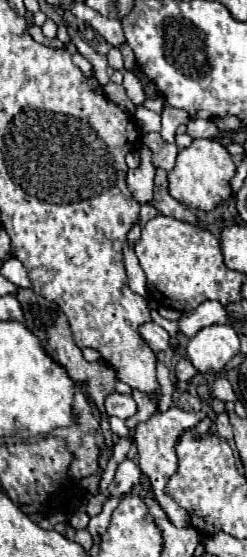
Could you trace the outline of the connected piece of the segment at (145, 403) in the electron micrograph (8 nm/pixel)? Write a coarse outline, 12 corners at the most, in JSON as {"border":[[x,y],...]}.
{"border":[[133,390],[137,416],[127,420],[133,432],[135,424],[147,422],[155,414],[157,404],[151,394]]}

